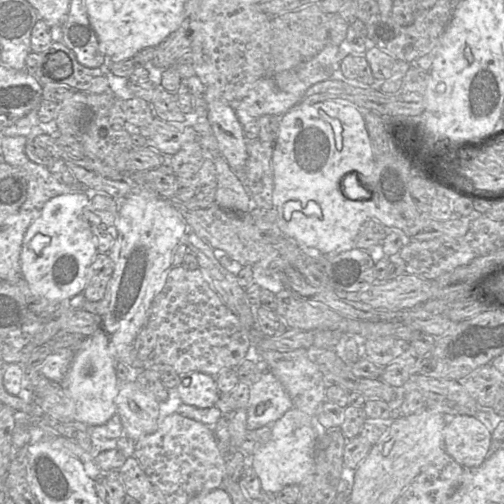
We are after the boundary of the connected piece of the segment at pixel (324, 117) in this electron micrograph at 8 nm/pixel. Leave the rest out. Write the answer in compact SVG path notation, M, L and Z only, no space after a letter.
M332 99L323 102L317 102L314 104L307 104L306 102L300 102L284 113L279 118L279 125L277 130L277 137L273 144L272 153L272 168L273 168L273 209L277 213L277 223L281 231L287 236L296 239L297 241L317 249L323 255L336 254L345 249L354 248L353 241L355 240L361 226L372 218L365 217L365 208L372 205L361 204L358 202L371 202L371 199L351 199L348 198L342 189L342 180L348 174L357 174L359 180L374 194L374 188L377 184L377 168L375 162L375 155L373 152L372 143L366 128L364 119L364 110L357 107L353 102L346 99Z

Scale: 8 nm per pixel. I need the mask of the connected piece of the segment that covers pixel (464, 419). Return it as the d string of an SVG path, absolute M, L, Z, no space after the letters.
M458 415L443 430L444 450L464 469L479 467L490 456L491 433L473 416Z

